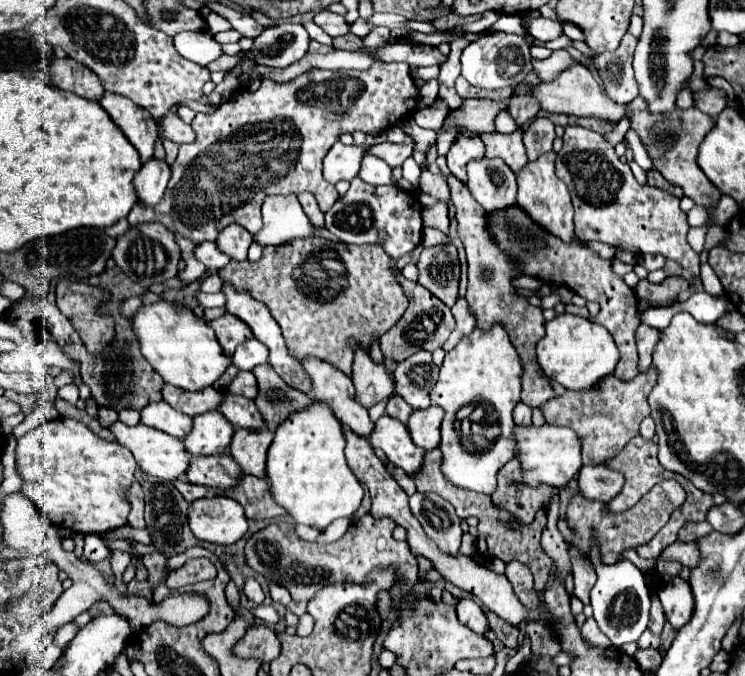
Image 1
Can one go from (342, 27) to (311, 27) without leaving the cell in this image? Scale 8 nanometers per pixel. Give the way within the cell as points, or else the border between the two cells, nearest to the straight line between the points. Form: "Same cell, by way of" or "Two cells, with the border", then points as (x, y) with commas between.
Two cells, with the border (313, 20), (326, 34), (334, 38)

